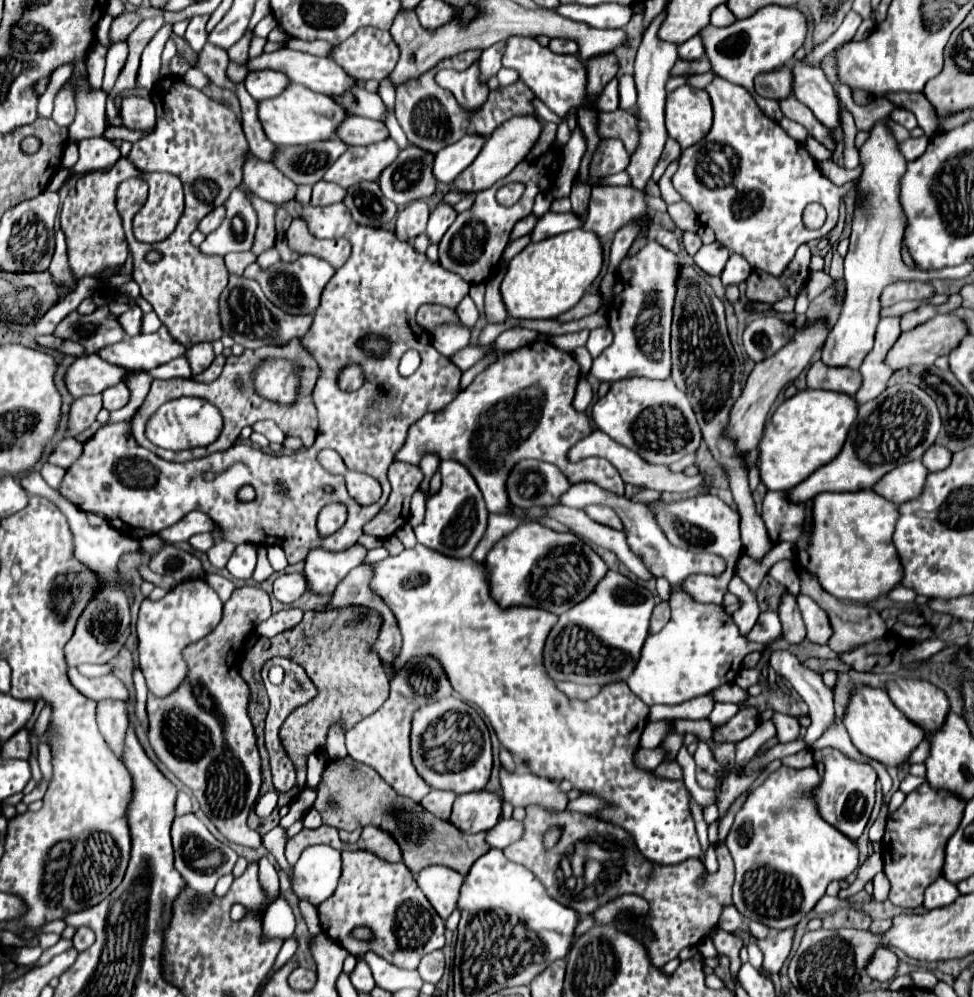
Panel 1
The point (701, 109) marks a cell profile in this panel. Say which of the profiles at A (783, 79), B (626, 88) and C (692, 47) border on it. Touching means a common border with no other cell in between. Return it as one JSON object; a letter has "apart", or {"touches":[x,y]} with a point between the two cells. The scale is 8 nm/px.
{"A":"apart","B":"apart","C":"apart"}

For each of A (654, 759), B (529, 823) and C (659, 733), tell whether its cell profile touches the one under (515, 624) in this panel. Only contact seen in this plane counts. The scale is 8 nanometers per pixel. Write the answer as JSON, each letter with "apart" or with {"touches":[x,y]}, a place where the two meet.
{"A":{"touches":[636,764]},"B":{"touches":[635,843]},"C":{"touches":[640,735]}}

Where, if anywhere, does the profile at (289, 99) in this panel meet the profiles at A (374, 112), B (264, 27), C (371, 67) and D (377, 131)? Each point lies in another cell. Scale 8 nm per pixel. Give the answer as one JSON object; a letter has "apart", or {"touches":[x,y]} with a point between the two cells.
{"A":{"touches":[339,104]},"B":"apart","C":"apart","D":{"touches":[340,124]}}

